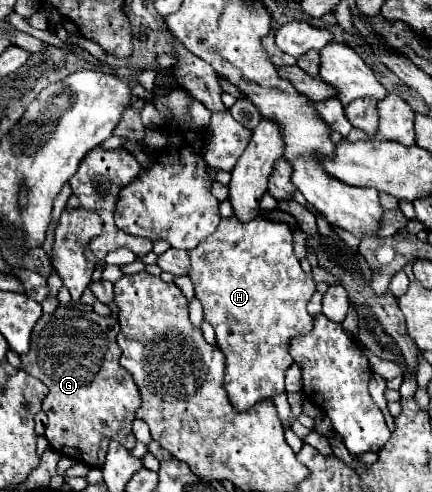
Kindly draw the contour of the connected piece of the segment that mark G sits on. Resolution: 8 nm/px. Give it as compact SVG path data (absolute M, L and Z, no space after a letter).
M72 303L68 307L58 307L52 315L42 315L32 329L32 343L28 355L22 355L22 369L32 377L38 377L48 385L48 395L44 397L42 411L48 415L48 427L44 437L50 447L72 461L86 463L90 467L98 467L98 451L102 439L116 439L126 449L132 449L136 437L132 435L132 421L136 417L136 409L142 403L140 391L128 371L120 367L120 349L116 343L116 335L120 325L114 317L98 317L90 305Z

